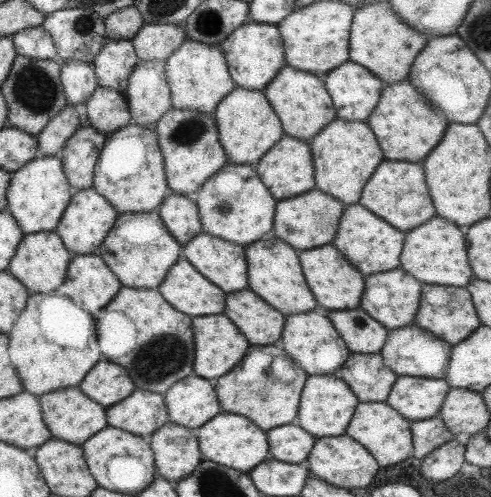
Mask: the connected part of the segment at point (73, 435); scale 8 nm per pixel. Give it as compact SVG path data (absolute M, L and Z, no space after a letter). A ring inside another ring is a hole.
M67 387L41 394L37 397L42 421L49 430L50 437L80 446L97 431L106 426L106 409L94 403L78 387Z

